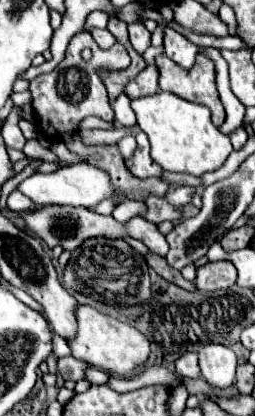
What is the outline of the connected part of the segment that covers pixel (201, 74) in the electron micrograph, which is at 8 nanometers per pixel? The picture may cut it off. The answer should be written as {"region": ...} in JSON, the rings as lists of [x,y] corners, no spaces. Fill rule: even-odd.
{"region":[[[198,53],[192,69],[180,69],[166,55],[156,57],[156,67],[160,71],[160,89],[180,95],[186,101],[206,105],[212,111],[212,123],[220,127],[224,123],[224,107],[216,89],[214,63]]]}

